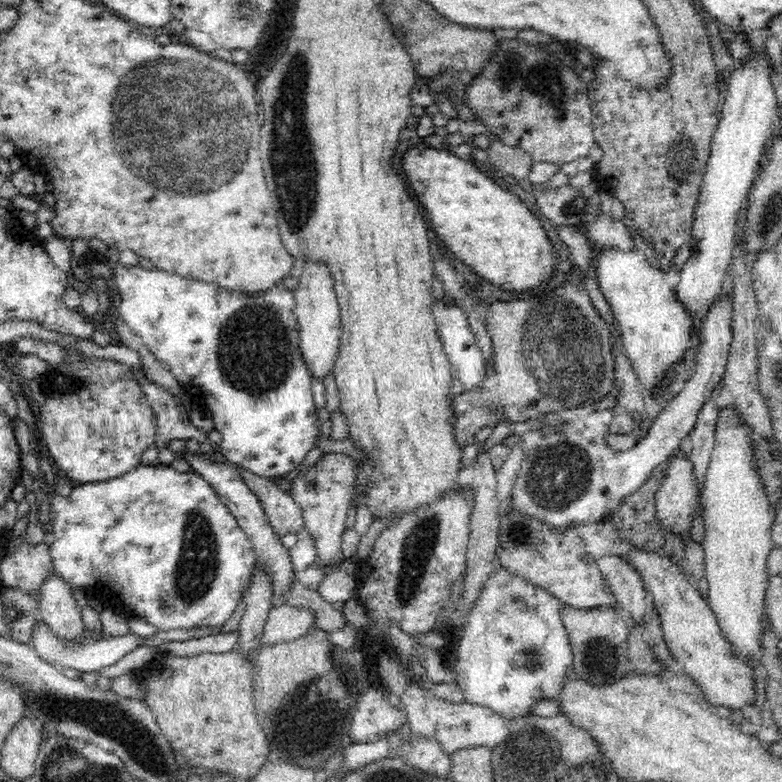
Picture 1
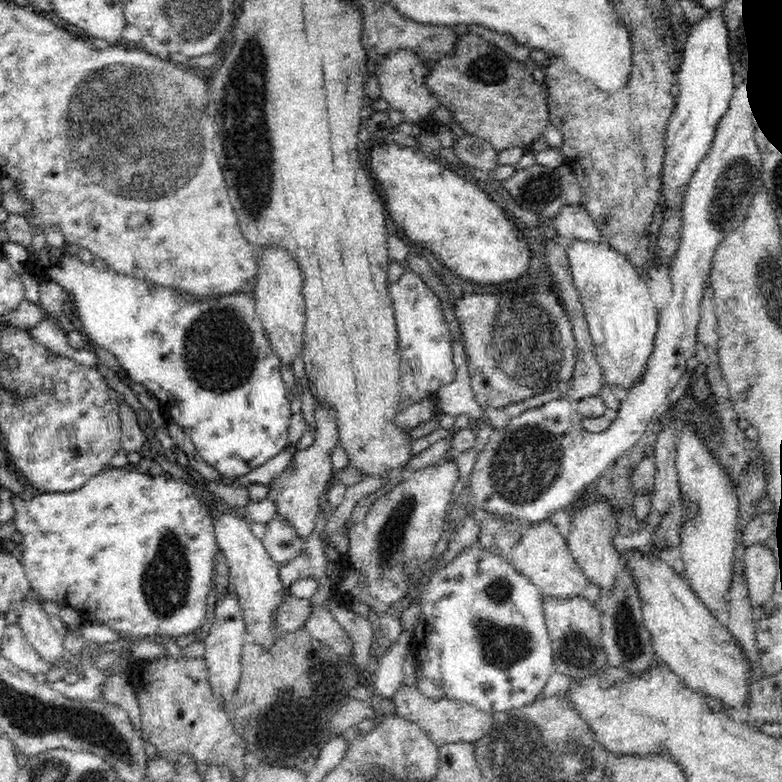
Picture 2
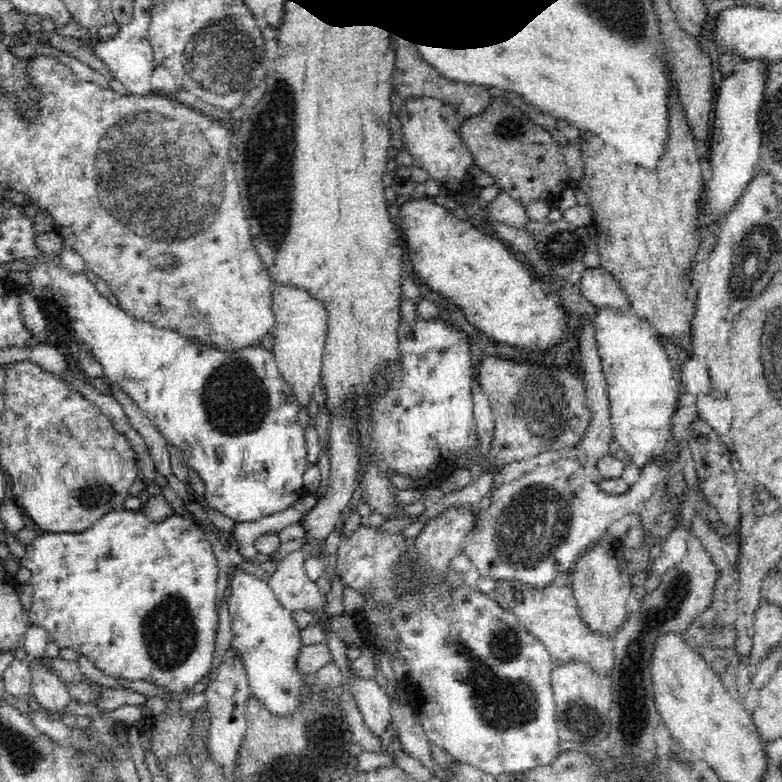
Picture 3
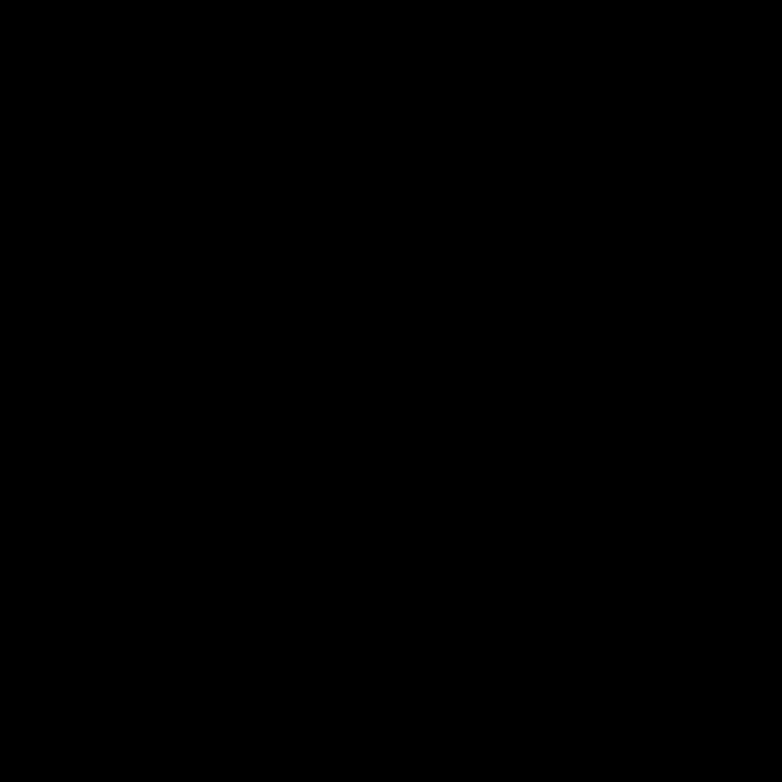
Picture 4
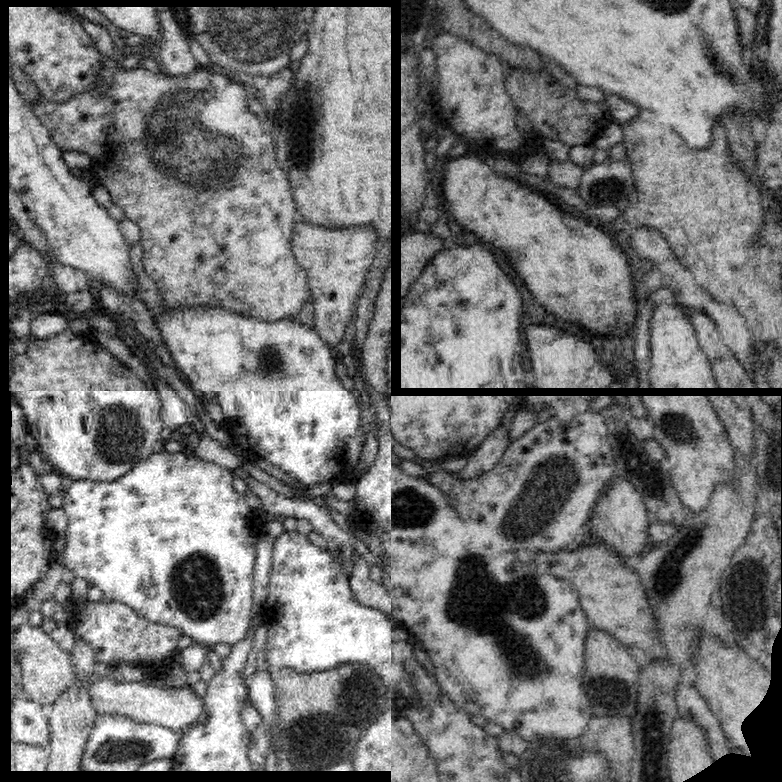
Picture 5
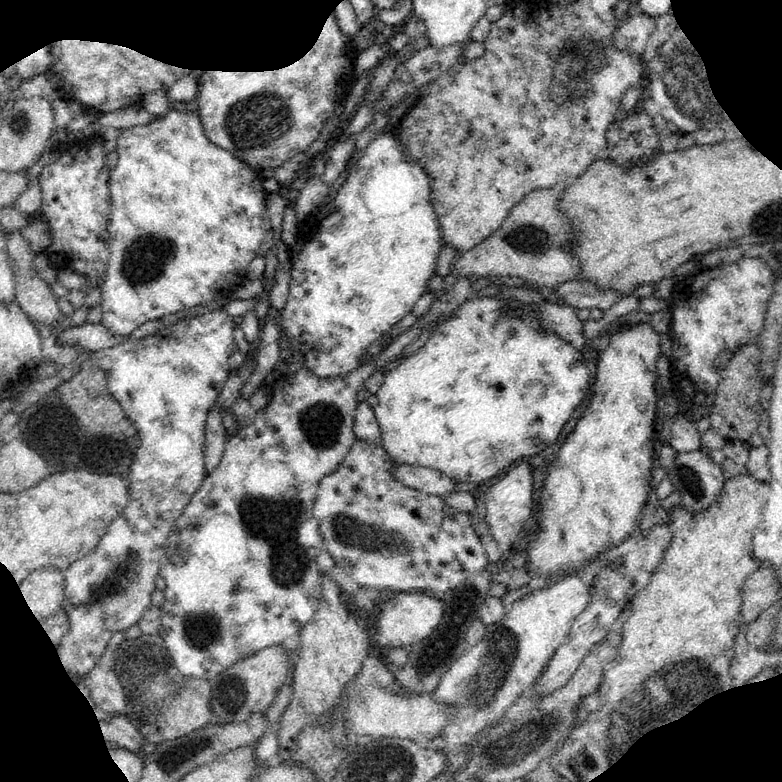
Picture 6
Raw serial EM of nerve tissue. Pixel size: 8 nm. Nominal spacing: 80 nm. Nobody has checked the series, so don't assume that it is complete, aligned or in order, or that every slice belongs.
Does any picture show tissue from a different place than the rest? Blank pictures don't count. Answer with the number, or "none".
none

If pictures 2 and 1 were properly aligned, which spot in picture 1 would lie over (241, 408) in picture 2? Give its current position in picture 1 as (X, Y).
(275, 409)

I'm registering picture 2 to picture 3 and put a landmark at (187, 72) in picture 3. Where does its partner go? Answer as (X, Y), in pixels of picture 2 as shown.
(159, 28)

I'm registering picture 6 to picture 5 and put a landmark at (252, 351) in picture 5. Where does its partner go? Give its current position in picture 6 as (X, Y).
(405, 209)

